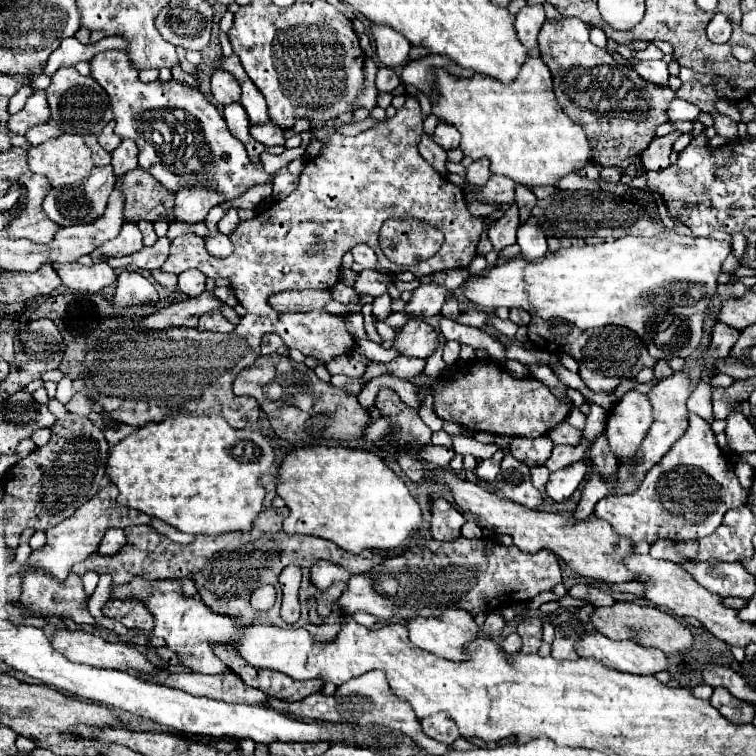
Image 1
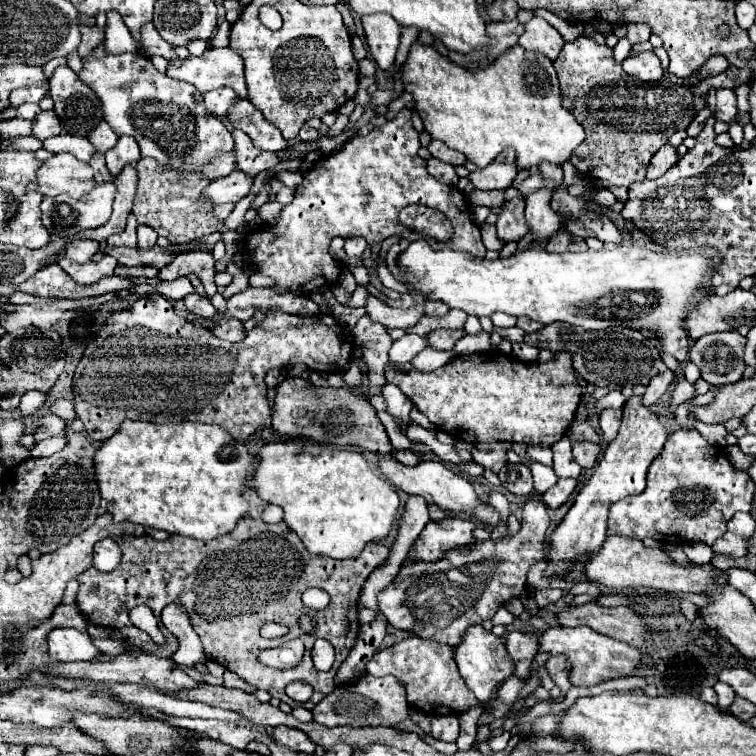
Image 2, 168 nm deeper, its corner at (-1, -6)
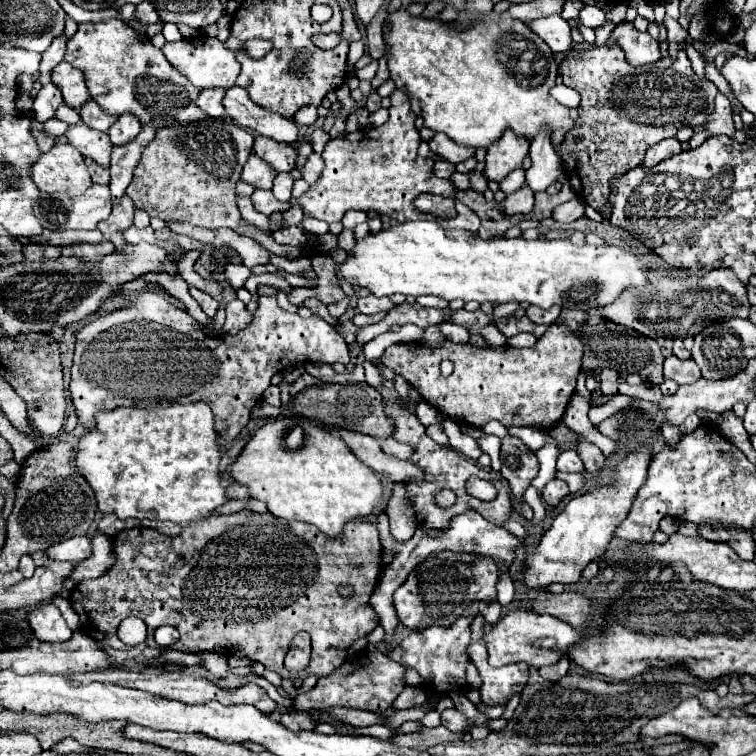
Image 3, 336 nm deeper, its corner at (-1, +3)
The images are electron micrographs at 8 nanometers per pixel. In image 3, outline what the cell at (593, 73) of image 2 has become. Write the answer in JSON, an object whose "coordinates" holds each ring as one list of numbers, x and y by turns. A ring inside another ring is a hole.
{"coordinates":[[591,44,583,52,569,50,565,60,559,64,559,72,561,72,563,84,581,94,581,104,579,104,575,130,571,130,565,136,563,144,555,150,563,158,563,168,571,182,571,188,581,200,585,200,595,210,599,210,605,198,609,198,613,178,629,172,631,168,641,166,647,148,661,142,663,138,675,136,675,132,681,126,691,126,691,128,701,126,705,118,713,112,713,100,717,96,715,84,711,84,709,80,697,78,683,50,679,50,677,60,671,60,669,56,665,56,651,66,635,68,625,60,623,50,619,46]]}

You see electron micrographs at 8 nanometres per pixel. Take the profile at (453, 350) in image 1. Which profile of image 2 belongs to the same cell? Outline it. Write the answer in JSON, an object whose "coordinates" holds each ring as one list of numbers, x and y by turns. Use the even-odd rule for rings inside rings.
{"coordinates":[[479,331,477,335,465,335,455,345,455,353,457,355,469,355,469,353,485,353,485,351,491,351,489,337,491,337,491,333,487,333,487,331]]}

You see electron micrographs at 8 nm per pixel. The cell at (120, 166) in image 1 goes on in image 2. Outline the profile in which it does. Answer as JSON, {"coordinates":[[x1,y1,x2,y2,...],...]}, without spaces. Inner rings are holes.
{"coordinates":[[123,135,119,137,119,143,105,153,105,159,107,159,107,169,111,171,111,175,117,175,127,163,135,163,141,159,139,145,129,135]]}

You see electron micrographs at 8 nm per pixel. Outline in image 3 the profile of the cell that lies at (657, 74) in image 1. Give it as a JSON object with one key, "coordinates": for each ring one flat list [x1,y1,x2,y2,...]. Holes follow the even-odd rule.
{"coordinates":[[621,22,607,44,617,44,625,52,625,58,631,66,643,66,643,64,653,64,661,58,659,52,659,42,653,40,649,34,641,34,635,30,633,24]]}

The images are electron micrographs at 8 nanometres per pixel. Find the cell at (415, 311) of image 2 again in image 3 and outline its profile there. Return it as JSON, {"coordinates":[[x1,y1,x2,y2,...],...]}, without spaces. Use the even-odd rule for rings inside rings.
{"coordinates":[[369,294,369,296,359,298,359,302,357,302,357,310,359,310,359,312,363,312,363,314,391,312,393,308,395,308,395,304,391,302,391,298,389,298,389,296,381,296,381,298,377,298,377,296]]}

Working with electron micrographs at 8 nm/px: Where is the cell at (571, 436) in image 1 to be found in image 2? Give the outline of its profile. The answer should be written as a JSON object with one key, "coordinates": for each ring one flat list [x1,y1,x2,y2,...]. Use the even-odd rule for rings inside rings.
{"coordinates":[[583,441,583,443,575,443,573,445,573,457,575,461,585,467,585,469,591,469,595,463,597,463,597,457,601,453,601,447,597,443,589,443,589,441]]}

